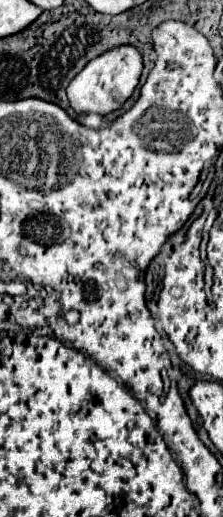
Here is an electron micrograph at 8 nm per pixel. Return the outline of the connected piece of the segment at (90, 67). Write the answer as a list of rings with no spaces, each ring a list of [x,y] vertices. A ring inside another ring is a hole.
[[[114,46],[98,58],[90,60],[70,82],[68,100],[76,112],[96,112],[100,116],[118,110],[138,86],[142,74],[142,56],[134,46]]]

